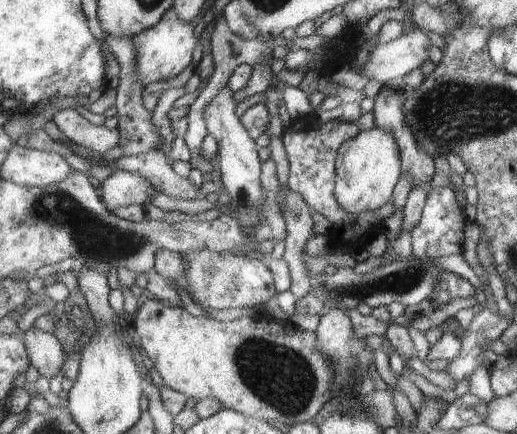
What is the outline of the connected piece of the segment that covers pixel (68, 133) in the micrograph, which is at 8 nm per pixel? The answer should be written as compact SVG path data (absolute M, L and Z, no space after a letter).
M69 108L59 111L52 120L59 129L58 133L66 140L92 149L100 155L119 146L121 141L119 127L115 129L108 129L104 125L96 127L84 115L80 115L76 109Z

